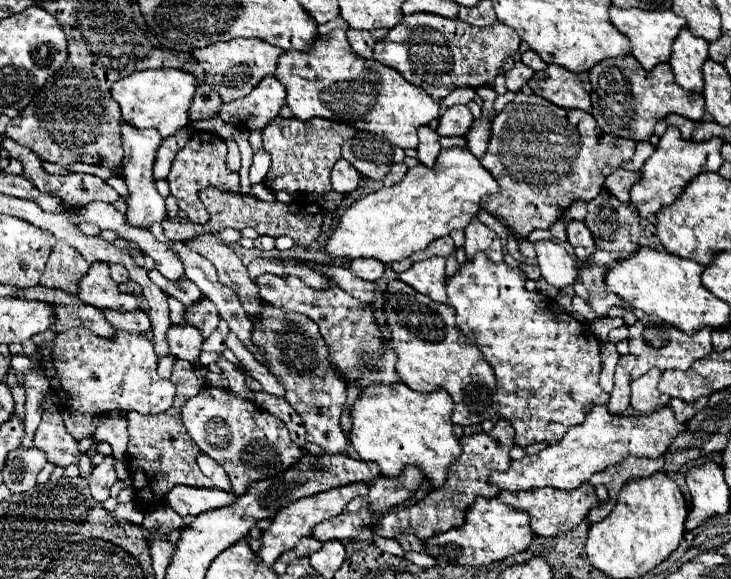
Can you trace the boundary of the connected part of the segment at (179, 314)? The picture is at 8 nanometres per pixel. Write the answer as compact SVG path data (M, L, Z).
M168 296L168 306L170 306L170 320L176 324L180 320L184 320L184 304L172 296Z

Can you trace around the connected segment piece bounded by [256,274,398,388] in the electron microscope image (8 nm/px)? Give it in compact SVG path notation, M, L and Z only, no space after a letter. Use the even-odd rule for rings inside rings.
M262 274L256 282L260 288L262 300L276 304L284 310L304 312L320 326L320 332L332 352L332 360L336 360L336 364L340 364L340 368L344 368L348 382L358 380L360 388L366 388L368 384L374 384L374 382L384 382L384 384L398 382L398 376L394 370L396 354L386 352L384 344L380 342L382 336L370 314L368 304L348 296L342 288L338 288L332 282L330 282L328 290L320 290L320 292L308 288L300 278L294 278L294 276L284 278L284 276L274 276L274 274Z

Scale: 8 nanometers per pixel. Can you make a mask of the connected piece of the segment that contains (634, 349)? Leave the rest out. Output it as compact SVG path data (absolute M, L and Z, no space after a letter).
M648 318L638 320L636 324L630 326L630 336L628 336L628 344L630 344L630 352L638 356L638 364L632 370L632 378L638 378L642 374L646 374L650 368L660 368L660 370L668 370L668 368L680 368L680 370L688 370L696 360L704 358L706 354L712 352L712 342L710 342L710 334L712 330L700 328L694 334L684 334L674 326L666 326L666 324L650 324Z

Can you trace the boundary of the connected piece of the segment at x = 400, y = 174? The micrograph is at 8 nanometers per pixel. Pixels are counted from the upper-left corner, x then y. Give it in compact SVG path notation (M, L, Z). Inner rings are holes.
M402 162L402 164L394 164L394 166L390 168L390 172L388 172L388 176L382 180L384 186L394 186L396 182L400 182L400 180L404 178L406 170L408 170L408 166L406 166L404 162Z

